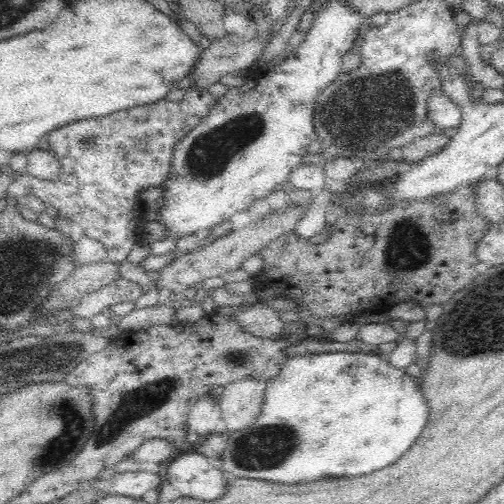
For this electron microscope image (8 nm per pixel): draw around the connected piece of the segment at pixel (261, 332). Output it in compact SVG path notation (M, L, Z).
M255 302L253 305L237 311L237 315L232 316L232 319L254 336L278 338L284 334L286 320L279 316L278 310L268 307L266 303Z

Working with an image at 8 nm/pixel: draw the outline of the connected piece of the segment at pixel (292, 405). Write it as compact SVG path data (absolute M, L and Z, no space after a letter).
M324 352L309 353L286 359L282 370L272 380L266 382L265 397L260 414L248 428L239 431L229 431L226 434L226 447L220 453L221 465L219 467L229 476L238 478L252 478L254 480L267 480L268 482L280 482L280 484L300 484L300 482L316 482L324 478L340 478L340 476L362 476L376 472L388 464L392 464L396 458L400 458L418 438L422 428L426 426L429 406L419 388L419 377L413 378L404 369L394 368L386 358L372 353L352 352Z

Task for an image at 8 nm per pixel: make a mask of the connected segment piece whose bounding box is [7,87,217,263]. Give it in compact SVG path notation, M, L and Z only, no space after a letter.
M192 87L185 92L180 101L160 100L156 104L138 106L122 112L114 112L100 119L77 120L55 129L44 138L44 147L50 151L61 165L61 172L55 180L39 180L31 175L20 175L7 184L7 196L22 200L24 197L38 197L42 202L57 208L68 220L77 222L83 235L96 240L106 247L106 262L120 263L126 259L130 250L139 245L144 238L141 232L143 216L142 190L150 186L163 187L170 178L173 148L190 134L196 124L200 124L216 104L216 98L208 88Z

